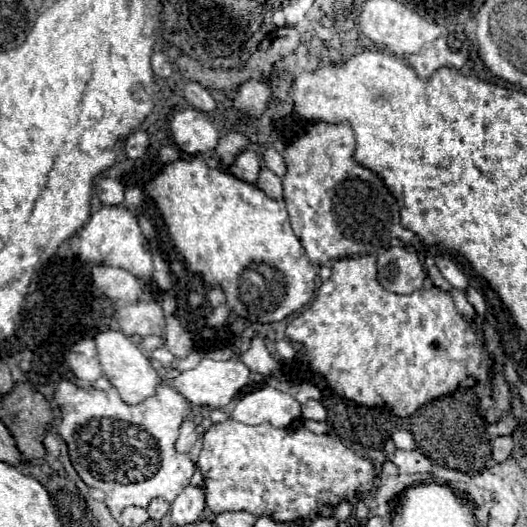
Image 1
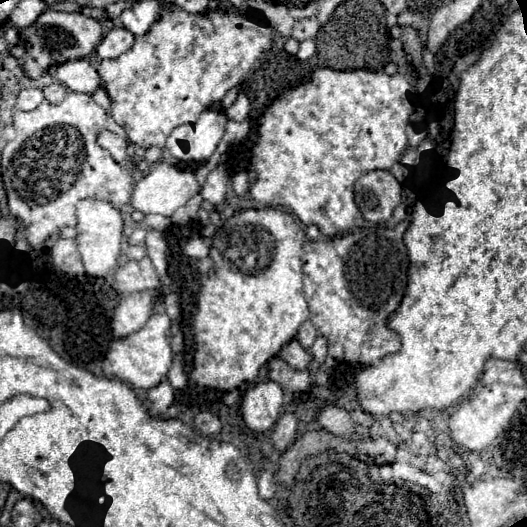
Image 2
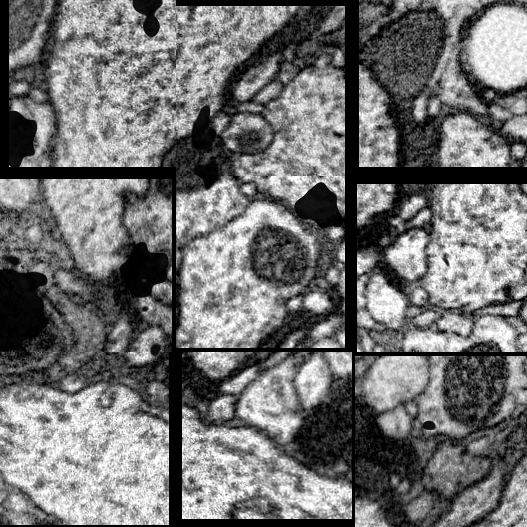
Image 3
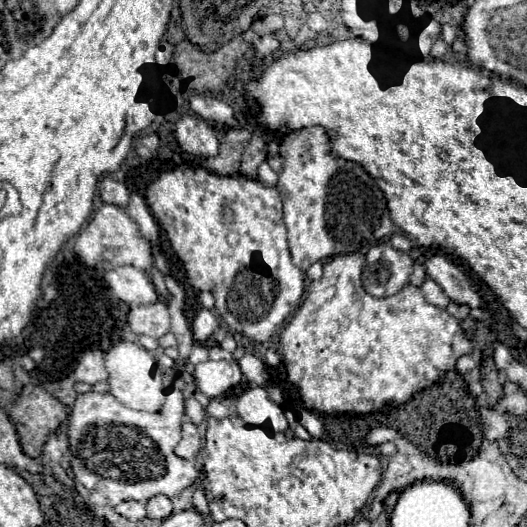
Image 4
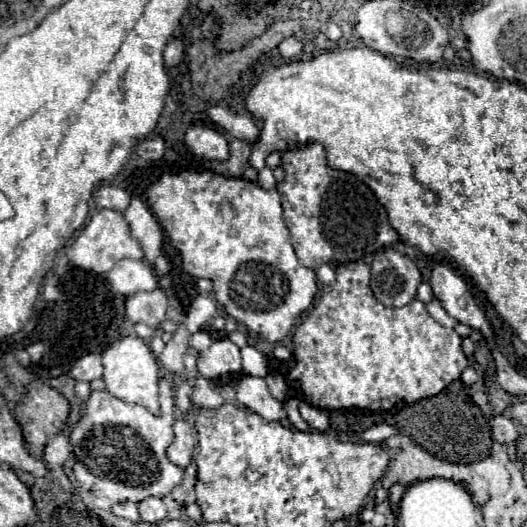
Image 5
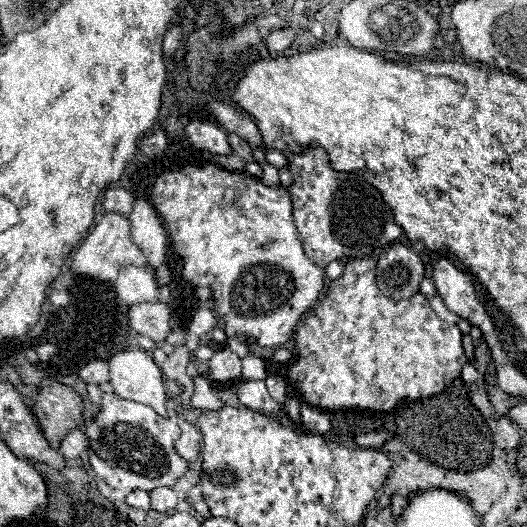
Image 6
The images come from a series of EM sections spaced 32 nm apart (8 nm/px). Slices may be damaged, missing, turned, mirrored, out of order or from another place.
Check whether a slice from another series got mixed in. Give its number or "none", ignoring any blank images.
none

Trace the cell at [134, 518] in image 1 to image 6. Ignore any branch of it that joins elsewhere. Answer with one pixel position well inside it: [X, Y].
[140, 498]

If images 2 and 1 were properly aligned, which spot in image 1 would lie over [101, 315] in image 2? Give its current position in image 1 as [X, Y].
[89, 297]

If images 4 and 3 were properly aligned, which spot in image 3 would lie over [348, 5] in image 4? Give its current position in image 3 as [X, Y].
[10, 205]

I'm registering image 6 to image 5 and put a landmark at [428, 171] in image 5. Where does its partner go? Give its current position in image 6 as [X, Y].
[429, 167]

